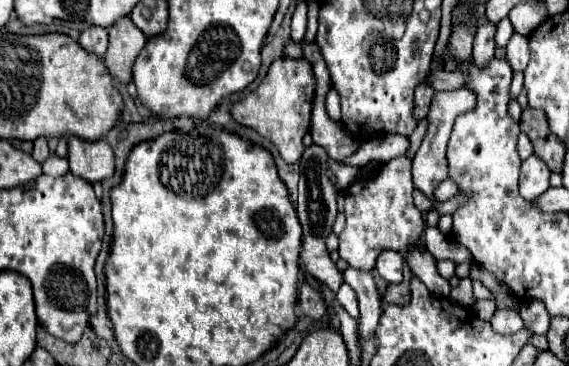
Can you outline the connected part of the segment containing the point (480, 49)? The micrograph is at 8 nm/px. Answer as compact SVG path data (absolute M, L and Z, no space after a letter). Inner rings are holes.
M482 22L480 28L478 28L478 34L476 34L476 40L474 40L474 62L476 66L488 66L488 62L494 58L494 32L496 32L496 26L490 24L490 22Z

